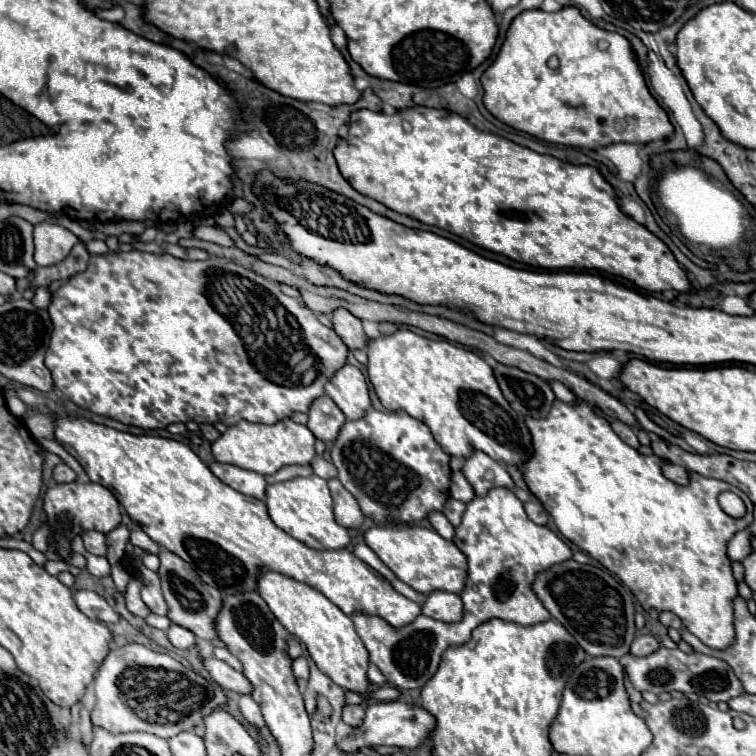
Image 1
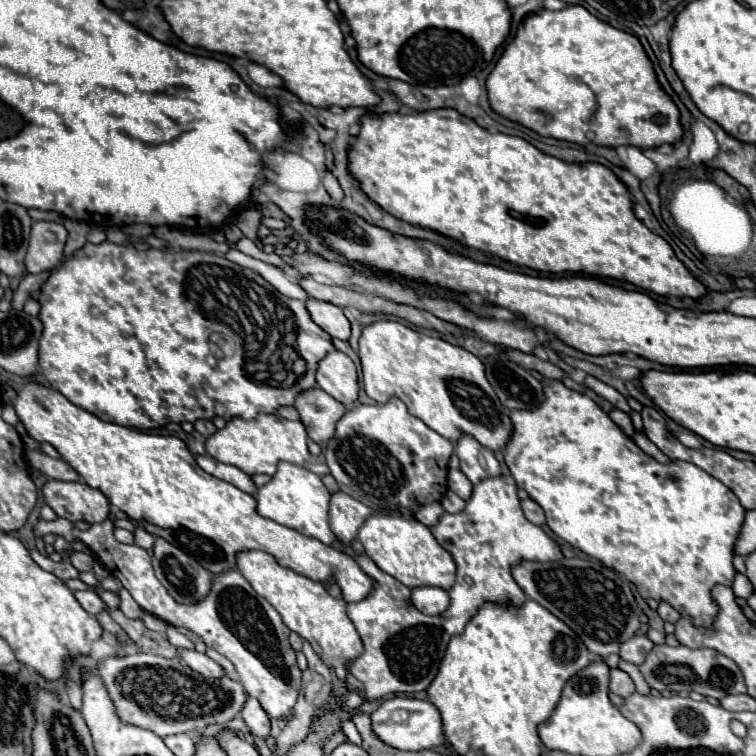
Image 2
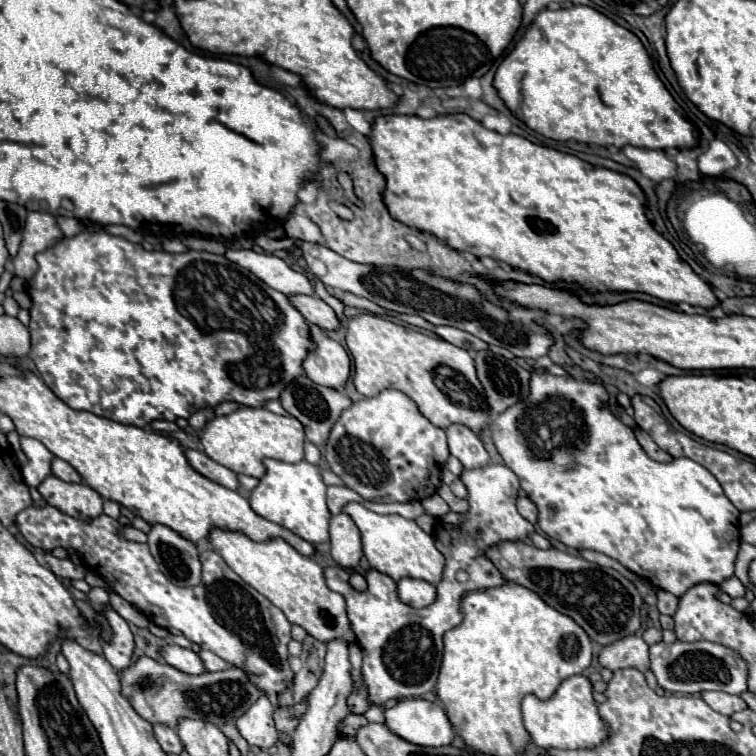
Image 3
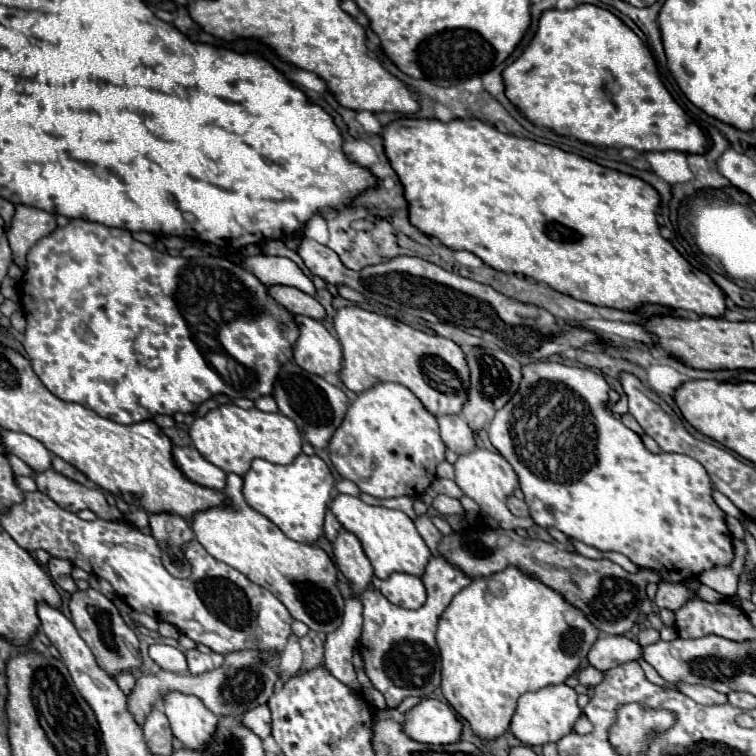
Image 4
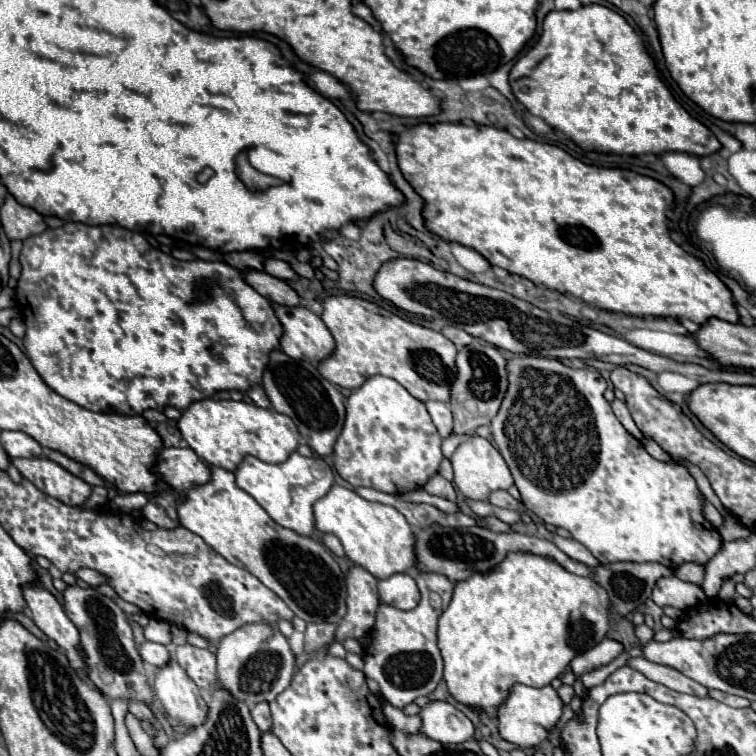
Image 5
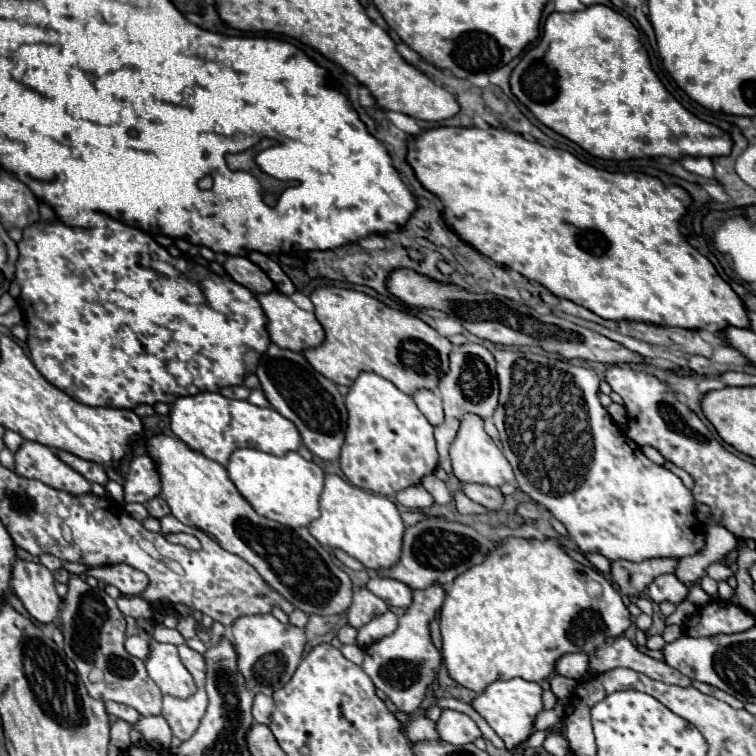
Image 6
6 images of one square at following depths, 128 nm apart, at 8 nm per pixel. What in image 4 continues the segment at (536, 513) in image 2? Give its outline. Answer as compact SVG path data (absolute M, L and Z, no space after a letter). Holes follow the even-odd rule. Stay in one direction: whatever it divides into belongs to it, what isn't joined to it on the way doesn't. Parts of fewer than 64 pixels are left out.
M508 496L506 506L508 506L508 510L510 510L514 516L528 516L528 506L526 506L526 502L524 502L524 500L518 500L516 496Z

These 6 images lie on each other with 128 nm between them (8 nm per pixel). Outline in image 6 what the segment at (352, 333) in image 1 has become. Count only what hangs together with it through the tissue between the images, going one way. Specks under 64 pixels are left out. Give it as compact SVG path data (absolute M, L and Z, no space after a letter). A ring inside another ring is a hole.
M228 256L224 260L224 270L234 282L242 284L244 288L248 288L254 294L274 290L274 284L270 282L270 278L254 262L250 262L244 256Z

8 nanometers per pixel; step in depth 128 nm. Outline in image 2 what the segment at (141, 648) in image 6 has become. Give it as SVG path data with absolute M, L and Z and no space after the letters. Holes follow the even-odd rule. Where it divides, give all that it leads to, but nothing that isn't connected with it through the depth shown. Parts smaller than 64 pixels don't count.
M180 650L180 658L198 674L206 676L206 678L220 678L224 674L224 670L206 654L196 652L196 650Z

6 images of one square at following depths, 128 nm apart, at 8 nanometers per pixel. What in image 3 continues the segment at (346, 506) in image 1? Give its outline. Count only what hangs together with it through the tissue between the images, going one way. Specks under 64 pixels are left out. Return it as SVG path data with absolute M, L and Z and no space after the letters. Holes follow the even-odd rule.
M364 502L370 510L382 512L382 514L400 514L404 518L414 520L416 516L424 514L424 508L420 502L408 502L408 504L376 504L376 502ZM344 512L330 518L330 554L338 566L352 570L360 564L362 544L360 532Z

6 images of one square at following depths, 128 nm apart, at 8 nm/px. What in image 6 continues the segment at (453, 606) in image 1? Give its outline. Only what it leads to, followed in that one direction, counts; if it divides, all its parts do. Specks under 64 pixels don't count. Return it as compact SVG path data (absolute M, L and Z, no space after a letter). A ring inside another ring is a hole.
M372 578L366 588L374 592L378 598L382 598L388 606L404 606L408 608L412 604L412 590L406 584L400 584L398 580L388 578Z

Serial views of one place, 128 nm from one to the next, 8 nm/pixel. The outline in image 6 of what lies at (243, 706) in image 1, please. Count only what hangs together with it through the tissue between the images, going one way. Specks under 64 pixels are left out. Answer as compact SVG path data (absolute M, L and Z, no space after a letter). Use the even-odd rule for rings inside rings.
M256 694L256 698L254 698L254 706L252 706L252 718L254 718L254 722L270 724L272 710L274 710L274 702L272 702L272 698L266 696L266 694Z

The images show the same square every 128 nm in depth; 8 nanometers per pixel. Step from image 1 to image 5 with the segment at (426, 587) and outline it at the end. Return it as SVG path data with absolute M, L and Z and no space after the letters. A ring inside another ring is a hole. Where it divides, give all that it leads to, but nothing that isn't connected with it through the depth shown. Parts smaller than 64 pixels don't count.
M334 484L326 496L314 504L314 526L320 534L332 534L344 546L346 556L376 578L388 578L412 568L412 528L392 506L368 502L346 486Z

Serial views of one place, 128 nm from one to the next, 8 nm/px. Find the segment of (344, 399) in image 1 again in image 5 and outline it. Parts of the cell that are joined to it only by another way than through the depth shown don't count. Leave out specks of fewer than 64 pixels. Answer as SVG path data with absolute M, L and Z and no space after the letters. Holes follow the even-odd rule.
M272 304L274 312L282 324L280 348L284 354L294 360L324 360L328 352L332 352L332 334L324 324L320 324L320 316L312 314L302 306L282 306Z

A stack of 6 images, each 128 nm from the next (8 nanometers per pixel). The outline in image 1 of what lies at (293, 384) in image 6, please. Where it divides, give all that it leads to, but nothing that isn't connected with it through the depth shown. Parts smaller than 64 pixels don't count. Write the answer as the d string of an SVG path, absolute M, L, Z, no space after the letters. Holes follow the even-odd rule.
M320 396L310 404L308 418L310 418L308 420L310 432L322 442L332 442L346 420L344 412L340 412L340 408L332 404L328 396Z

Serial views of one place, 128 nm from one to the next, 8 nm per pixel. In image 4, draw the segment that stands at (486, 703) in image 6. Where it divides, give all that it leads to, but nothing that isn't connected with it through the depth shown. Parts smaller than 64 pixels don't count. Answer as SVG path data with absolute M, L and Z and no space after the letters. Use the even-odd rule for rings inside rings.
M566 684L548 686L538 692L526 692L518 698L518 706L510 720L508 730L512 732L514 738L518 738L526 746L542 746L548 742L558 742L560 736L570 734L570 728L574 726L574 722L578 720L578 716L582 712L578 708L576 698L578 698L578 694Z

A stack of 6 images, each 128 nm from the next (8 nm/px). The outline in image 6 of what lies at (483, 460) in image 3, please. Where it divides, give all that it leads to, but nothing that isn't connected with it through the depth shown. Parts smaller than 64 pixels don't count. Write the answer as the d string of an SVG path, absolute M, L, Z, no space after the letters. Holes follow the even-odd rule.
M420 388L420 390L416 390L416 392L412 394L412 400L416 402L418 410L428 418L428 422L430 422L432 426L436 426L436 424L442 424L442 422L444 422L442 400L440 400L440 396L438 396L436 392Z

